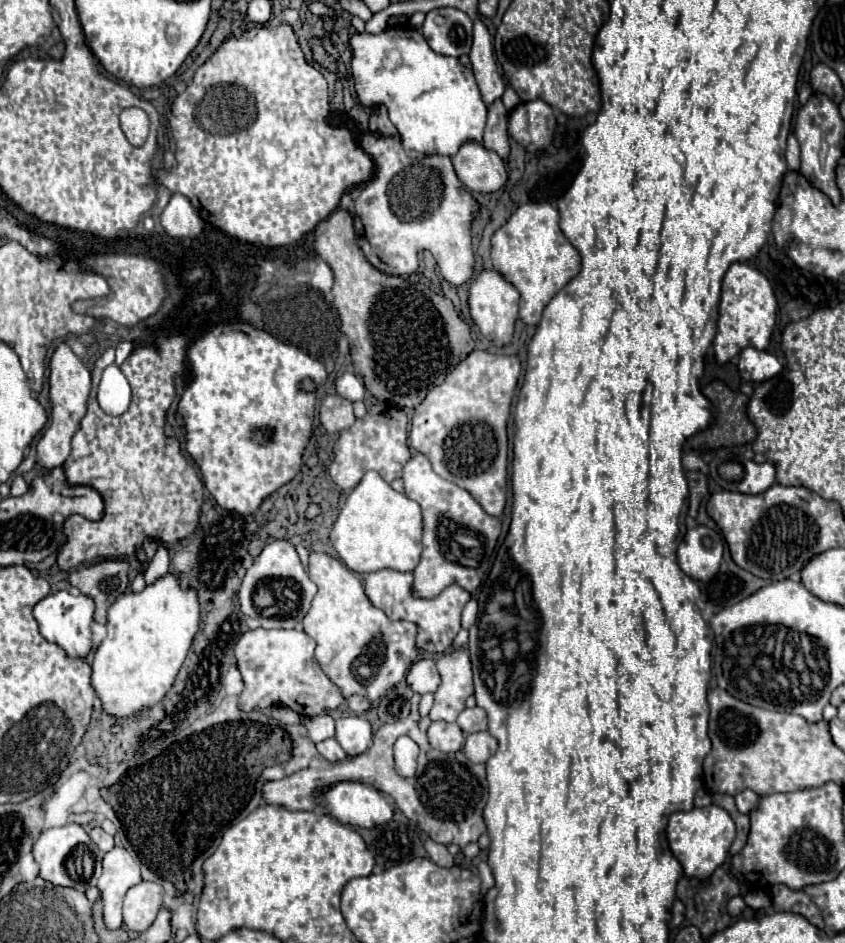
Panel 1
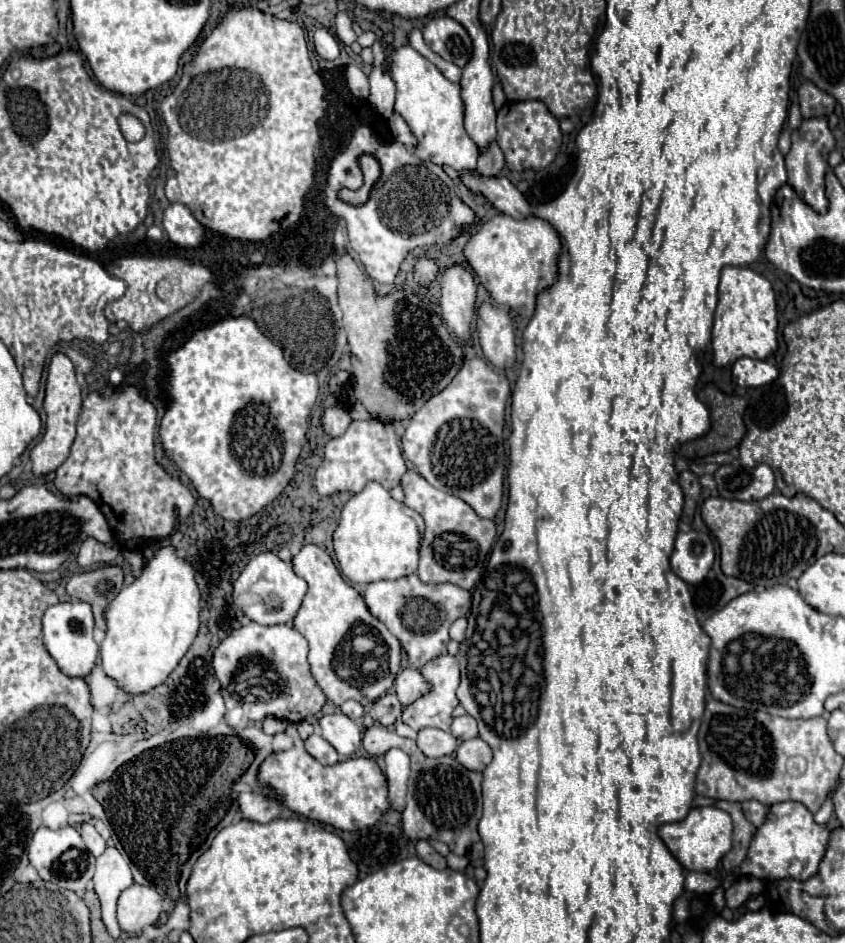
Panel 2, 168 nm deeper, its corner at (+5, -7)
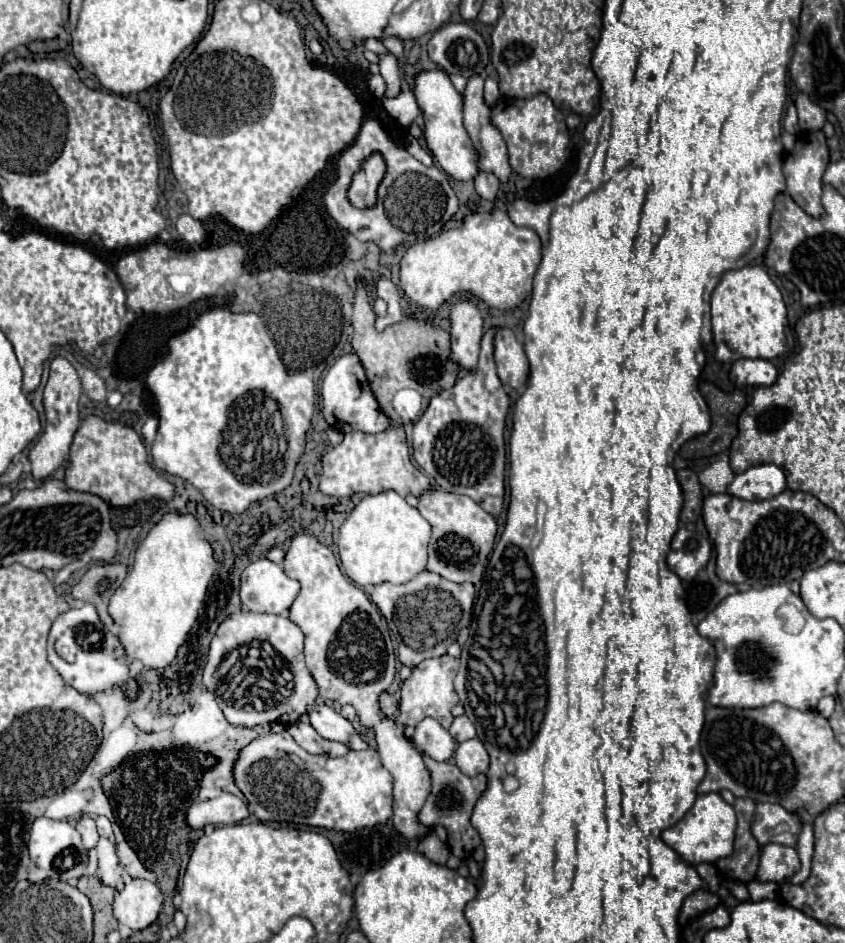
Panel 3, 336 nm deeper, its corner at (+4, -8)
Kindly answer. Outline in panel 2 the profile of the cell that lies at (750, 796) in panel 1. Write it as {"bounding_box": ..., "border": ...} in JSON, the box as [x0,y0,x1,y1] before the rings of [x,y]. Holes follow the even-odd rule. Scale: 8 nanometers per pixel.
{"bounding_box":[741,799,767,827],"border":[[[755,799],[743,801],[743,803],[741,803],[741,809],[745,811],[745,817],[747,817],[755,827],[759,827],[759,825],[765,821],[767,807],[765,807],[765,805],[761,805],[759,801],[755,801]]]}

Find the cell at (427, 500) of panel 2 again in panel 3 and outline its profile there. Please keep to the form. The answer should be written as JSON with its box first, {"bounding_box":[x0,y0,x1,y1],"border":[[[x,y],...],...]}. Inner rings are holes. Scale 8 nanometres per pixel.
{"bounding_box":[418,490,496,586],"border":[[[442,490],[426,492],[420,496],[418,512],[432,524],[432,540],[428,546],[428,566],[426,570],[440,574],[450,582],[472,582],[480,586],[484,576],[488,556],[496,542],[496,520],[486,510],[482,510],[474,500],[460,494],[450,494]]]}

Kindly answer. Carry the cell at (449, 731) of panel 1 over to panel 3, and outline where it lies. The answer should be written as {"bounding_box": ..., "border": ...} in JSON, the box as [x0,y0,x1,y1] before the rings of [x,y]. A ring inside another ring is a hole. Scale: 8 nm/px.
{"bounding_box":[414,718,456,762],"border":[[[426,718],[416,726],[414,742],[426,756],[438,762],[450,760],[456,750],[456,740],[434,718]]]}

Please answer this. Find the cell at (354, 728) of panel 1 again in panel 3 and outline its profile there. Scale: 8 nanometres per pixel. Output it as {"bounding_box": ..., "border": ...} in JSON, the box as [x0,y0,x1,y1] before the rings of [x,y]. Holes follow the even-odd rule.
{"bounding_box":[308,702,368,750],"border":[[[316,702],[308,708],[308,718],[312,728],[326,740],[340,740],[350,746],[350,750],[366,750],[368,744],[354,730],[352,722],[342,718],[334,708],[324,702]]]}

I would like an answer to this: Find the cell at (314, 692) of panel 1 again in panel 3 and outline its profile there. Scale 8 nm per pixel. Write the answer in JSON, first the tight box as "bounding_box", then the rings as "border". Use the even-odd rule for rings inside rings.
{"bounding_box":[204,612,318,726],"border":[[[234,612],[216,630],[208,662],[204,668],[204,686],[216,696],[224,716],[234,726],[266,726],[268,722],[292,724],[318,698],[318,686],[304,666],[302,630],[286,616]]]}

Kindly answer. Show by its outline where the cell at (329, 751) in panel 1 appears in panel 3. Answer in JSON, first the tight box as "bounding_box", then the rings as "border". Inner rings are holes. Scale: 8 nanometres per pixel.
{"bounding_box":[286,720,350,756],"border":[[[296,720],[294,724],[286,726],[286,730],[290,732],[290,736],[296,740],[296,744],[300,748],[304,748],[310,754],[330,754],[330,756],[344,756],[350,748],[342,742],[330,742],[326,738],[322,738],[308,722],[304,720]]]}

